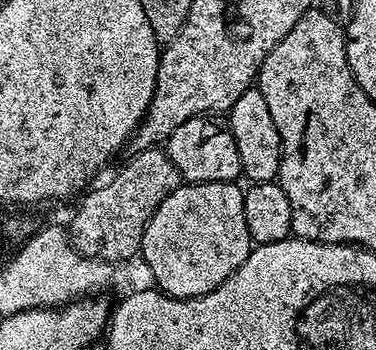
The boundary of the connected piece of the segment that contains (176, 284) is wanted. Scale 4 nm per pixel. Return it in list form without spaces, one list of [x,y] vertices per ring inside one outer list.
[[[207,182],[206,184],[182,183],[180,188],[170,194],[155,210],[151,222],[147,222],[147,230],[143,230],[141,239],[140,259],[145,259],[149,272],[153,275],[152,283],[166,296],[174,300],[190,300],[196,296],[205,296],[215,290],[243,262],[247,262],[249,253],[255,245],[249,239],[247,218],[243,218],[243,198],[245,193],[242,185],[237,182]]]

